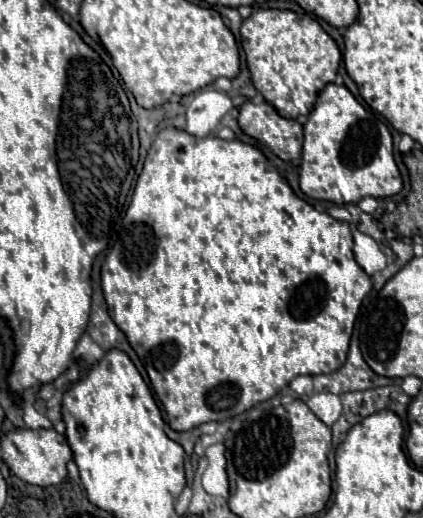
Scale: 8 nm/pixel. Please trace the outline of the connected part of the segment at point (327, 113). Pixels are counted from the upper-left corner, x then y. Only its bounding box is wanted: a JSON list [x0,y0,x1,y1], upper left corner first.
[301,83,403,205]

